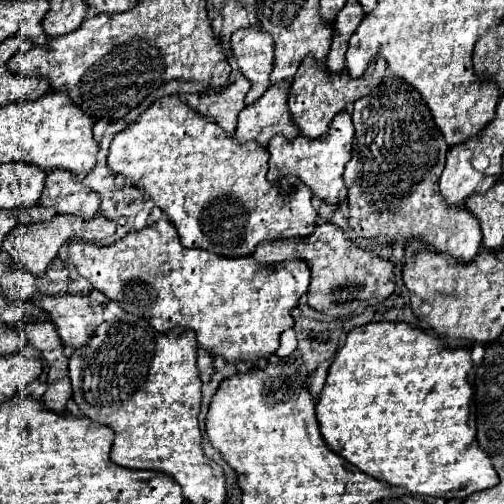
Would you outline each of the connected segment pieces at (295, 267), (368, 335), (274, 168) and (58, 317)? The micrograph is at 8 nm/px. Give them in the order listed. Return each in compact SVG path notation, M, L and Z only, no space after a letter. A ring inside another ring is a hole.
M166 216L156 220L154 226L130 232L106 246L74 242L70 244L70 262L80 272L80 276L90 280L94 288L106 294L110 300L118 300L126 312L146 316L158 332L172 328L192 328L196 332L200 350L220 354L226 362L252 360L256 364L258 356L274 354L280 344L280 334L294 326L290 314L292 308L300 302L310 284L310 266L302 258L260 264L252 256L222 258L220 254L210 254L206 250L184 248L174 224Z
M370 322L366 326L354 328L348 334L346 344L336 352L336 358L328 370L324 390L320 392L320 400L316 404L320 432L326 440L326 444L338 456L346 458L352 466L356 466L358 470L362 470L378 480L384 480L392 486L400 486L414 496L468 498L474 492L480 492L480 490L486 490L486 488L492 488L498 484L498 474L494 470L494 464L490 462L490 456L476 442L476 424L468 424L470 404L472 404L472 376L474 376L474 364L472 364L468 348L446 348L438 336L428 334L428 332L424 332L416 326L410 326L406 322Z
M342 110L338 118L330 124L330 130L322 138L302 138L296 136L290 142L286 138L272 138L268 142L268 152L270 152L270 170L268 170L268 180L276 182L282 176L298 176L314 196L322 198L324 202L338 204L346 200L346 186L344 186L344 166L350 160L350 150L352 150L352 138L354 138L354 126L350 122L350 112Z
M38 292L34 304L50 314L64 346L82 348L92 338L98 324L104 322L102 306L92 302L88 294L42 294Z

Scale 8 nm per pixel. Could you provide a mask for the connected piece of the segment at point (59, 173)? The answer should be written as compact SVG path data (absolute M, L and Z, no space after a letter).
M50 170L38 204L54 208L58 214L74 214L82 218L98 214L98 194L84 186L80 178L70 178L66 170Z

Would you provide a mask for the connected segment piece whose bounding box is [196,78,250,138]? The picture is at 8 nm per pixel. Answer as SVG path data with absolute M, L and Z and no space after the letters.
M238 78L230 86L222 88L220 92L204 92L200 94L200 104L198 112L204 116L214 118L224 132L234 138L234 128L236 128L236 118L238 112L246 106L244 98L250 90L250 80L248 78Z

